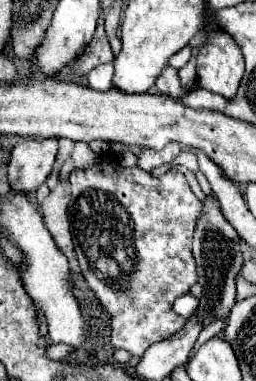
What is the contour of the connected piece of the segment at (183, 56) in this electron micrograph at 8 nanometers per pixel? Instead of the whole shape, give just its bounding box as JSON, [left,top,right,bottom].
[169,47,191,69]

